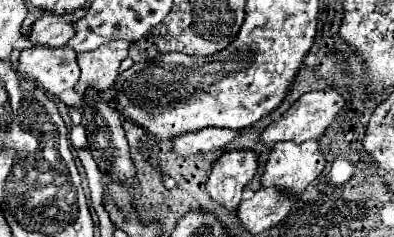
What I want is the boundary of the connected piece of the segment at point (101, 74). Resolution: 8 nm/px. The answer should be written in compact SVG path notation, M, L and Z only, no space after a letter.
M116 40L112 44L102 44L92 52L78 54L82 76L76 84L76 94L80 98L86 98L86 92L90 90L94 90L92 94L102 94L110 90L118 76L120 62L128 56L128 48L128 42Z

